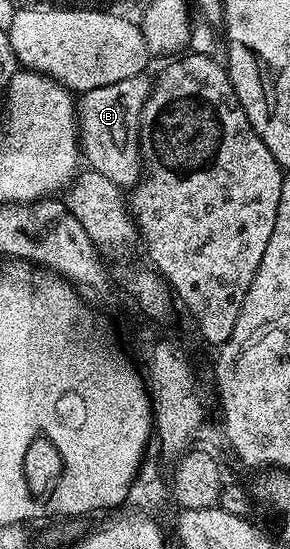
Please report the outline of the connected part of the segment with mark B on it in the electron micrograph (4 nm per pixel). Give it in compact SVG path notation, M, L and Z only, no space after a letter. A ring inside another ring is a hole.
M141 75L122 79L122 83L94 87L78 97L79 146L83 160L88 160L91 169L121 187L131 187L142 177L140 118L153 86L153 82L146 78Z

